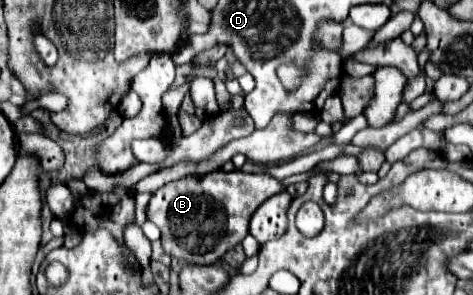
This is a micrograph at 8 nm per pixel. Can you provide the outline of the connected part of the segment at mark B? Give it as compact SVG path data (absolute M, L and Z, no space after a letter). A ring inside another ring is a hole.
M215 171L207 175L191 175L167 183L151 195L147 219L161 231L165 253L195 265L217 263L227 249L239 245L249 233L251 213L261 201L279 193L283 185L269 175L253 175L241 171Z

